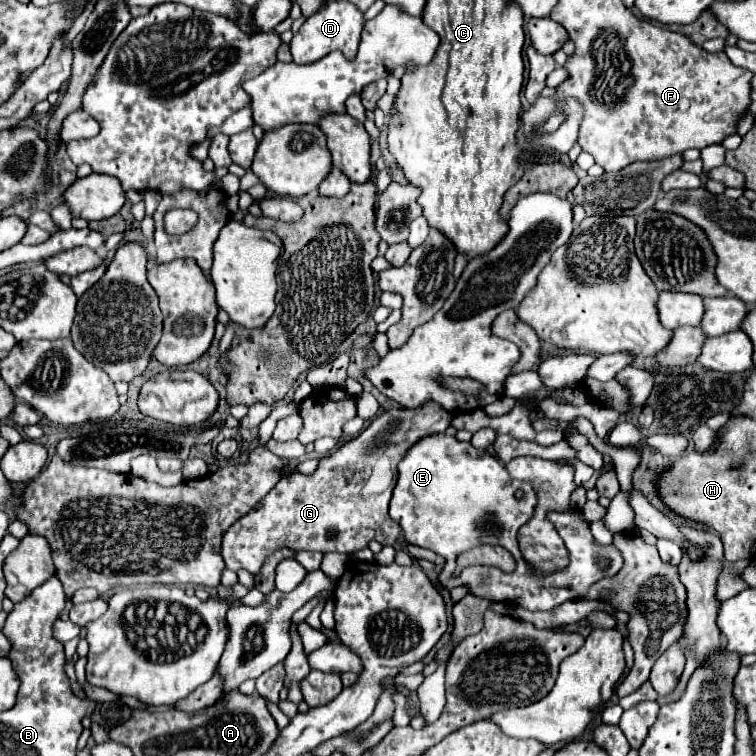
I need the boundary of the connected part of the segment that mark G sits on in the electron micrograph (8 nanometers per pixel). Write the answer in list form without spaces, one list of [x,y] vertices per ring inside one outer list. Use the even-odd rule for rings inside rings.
[[[426,401],[420,409],[390,407],[374,417],[358,437],[320,459],[312,475],[298,471],[284,473],[260,505],[224,533],[222,557],[226,567],[232,571],[248,569],[256,575],[266,557],[284,547],[292,551],[352,555],[366,549],[372,539],[382,545],[394,545],[402,531],[388,515],[388,503],[398,477],[396,465],[416,441],[446,431],[452,417],[452,413],[440,409],[434,401]],[[328,531],[334,531],[336,537],[328,537]]]

